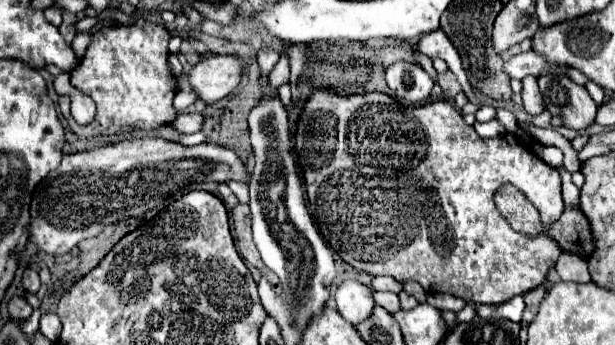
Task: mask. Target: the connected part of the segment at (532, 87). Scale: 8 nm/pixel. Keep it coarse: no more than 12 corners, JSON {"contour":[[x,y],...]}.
{"contour":[[534,76],[522,80],[522,100],[528,114],[544,112],[544,102]]}

